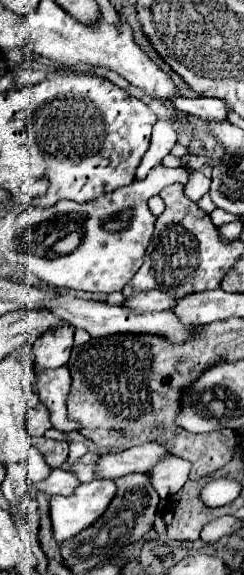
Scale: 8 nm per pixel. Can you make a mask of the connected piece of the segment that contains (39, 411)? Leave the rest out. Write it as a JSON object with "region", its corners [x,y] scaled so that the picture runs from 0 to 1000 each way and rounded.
{"region":[[[152,703],[152,706],[127,713],[102,741],[111,741],[111,748],[119,748],[119,758],[168,758],[176,748],[193,748],[193,744],[209,741],[193,710],[184,710],[176,703]]]}

